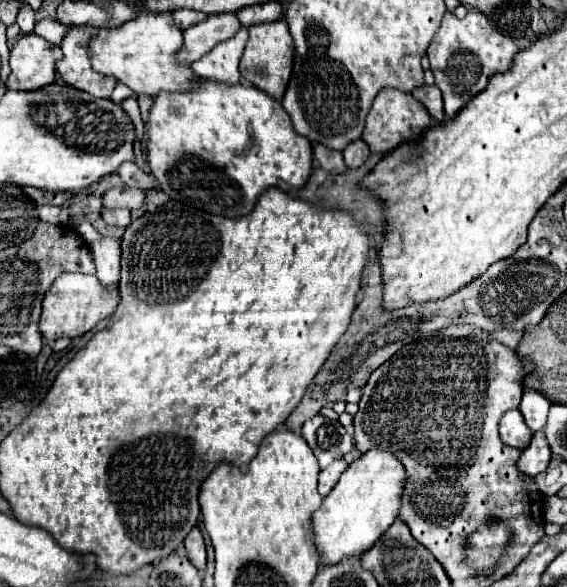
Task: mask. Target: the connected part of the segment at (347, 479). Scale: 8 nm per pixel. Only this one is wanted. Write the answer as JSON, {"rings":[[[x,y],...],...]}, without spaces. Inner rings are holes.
{"rings":[[[371,449],[345,469],[333,487],[333,493],[329,493],[329,497],[323,499],[323,505],[313,513],[313,543],[323,567],[337,565],[347,557],[361,557],[379,541],[397,519],[403,483],[403,465],[391,453],[379,449]]]}

